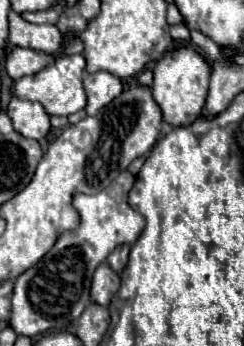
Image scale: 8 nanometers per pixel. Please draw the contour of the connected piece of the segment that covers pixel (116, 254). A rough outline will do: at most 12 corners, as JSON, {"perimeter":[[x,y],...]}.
{"perimeter":[[119,246],[107,256],[117,274],[127,266],[129,246]]}

